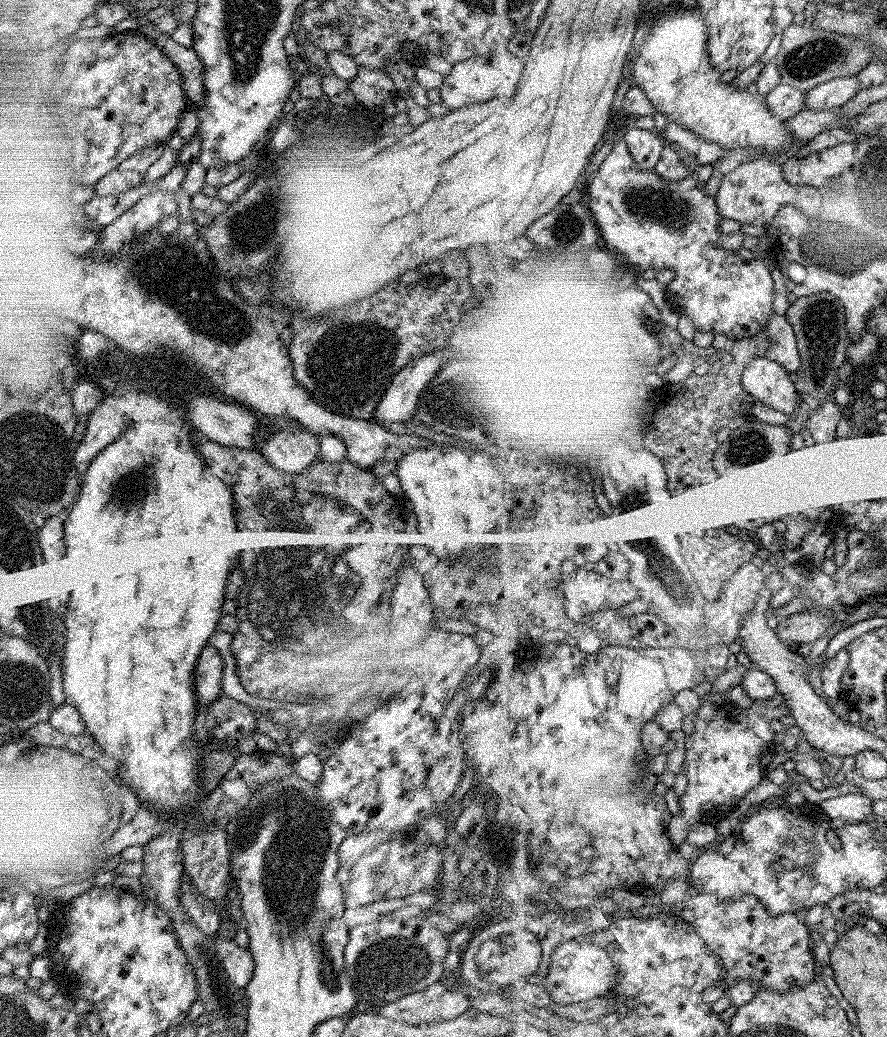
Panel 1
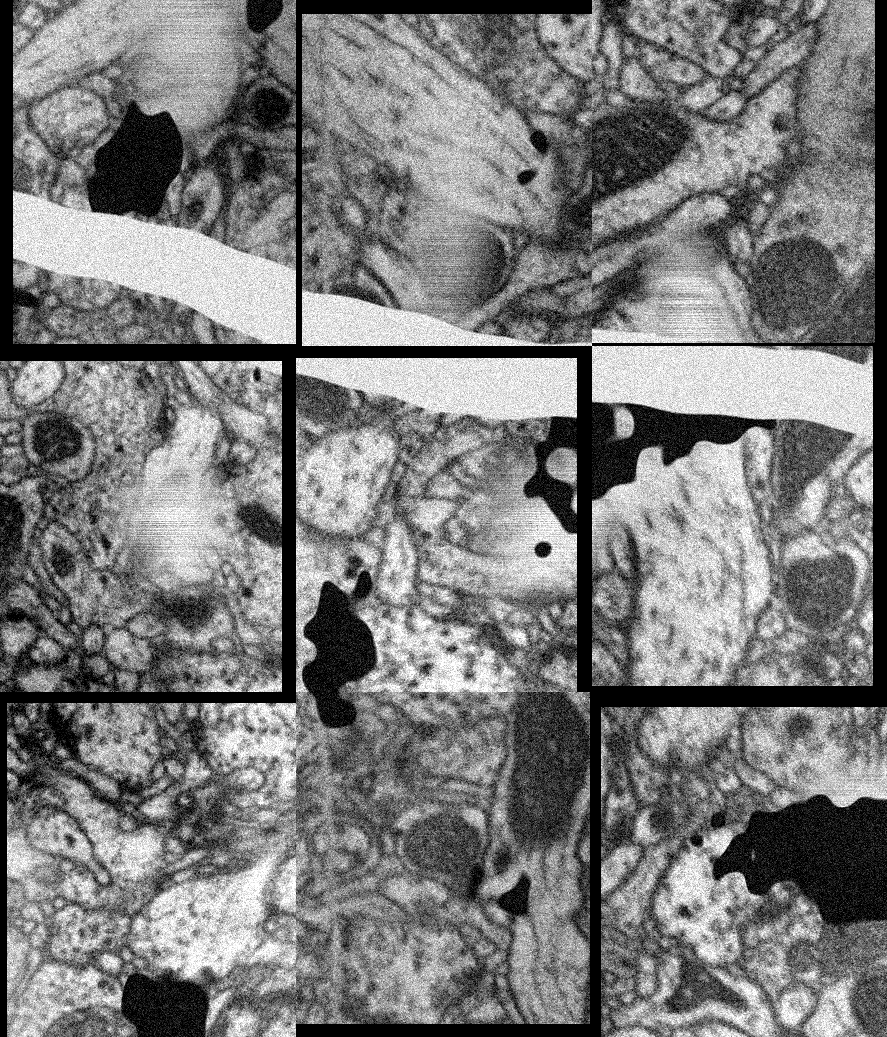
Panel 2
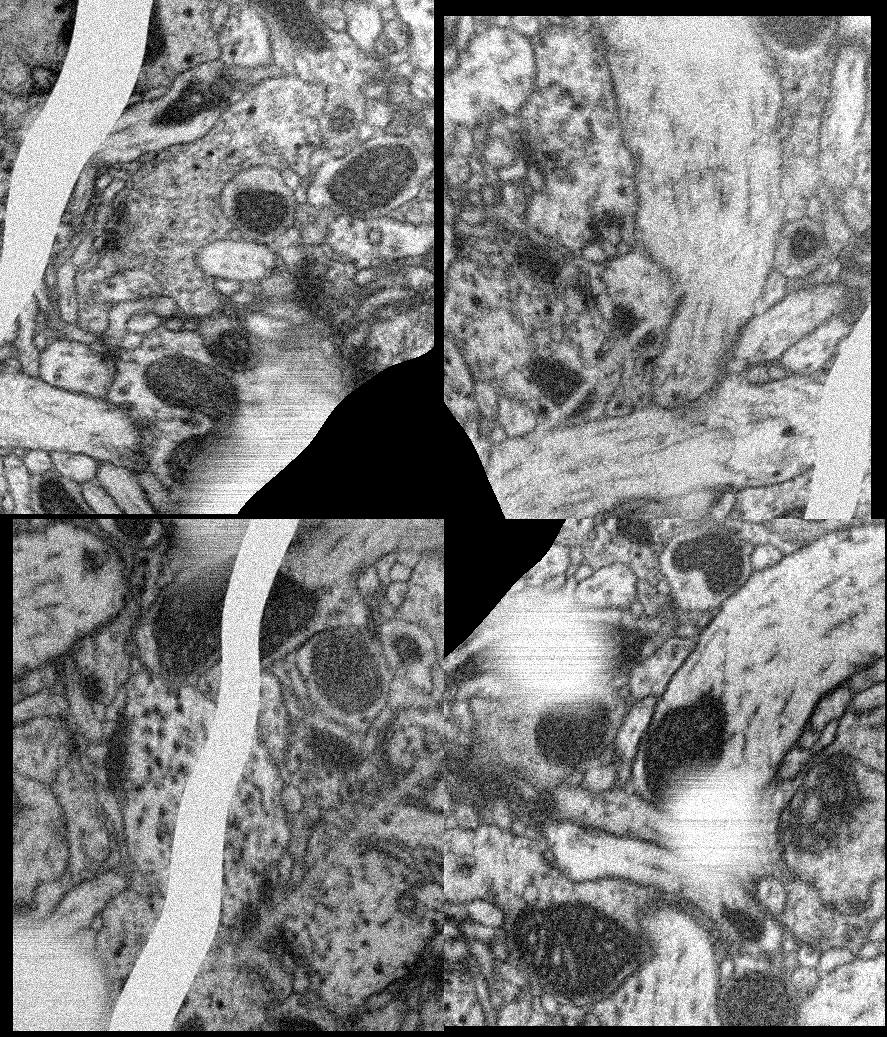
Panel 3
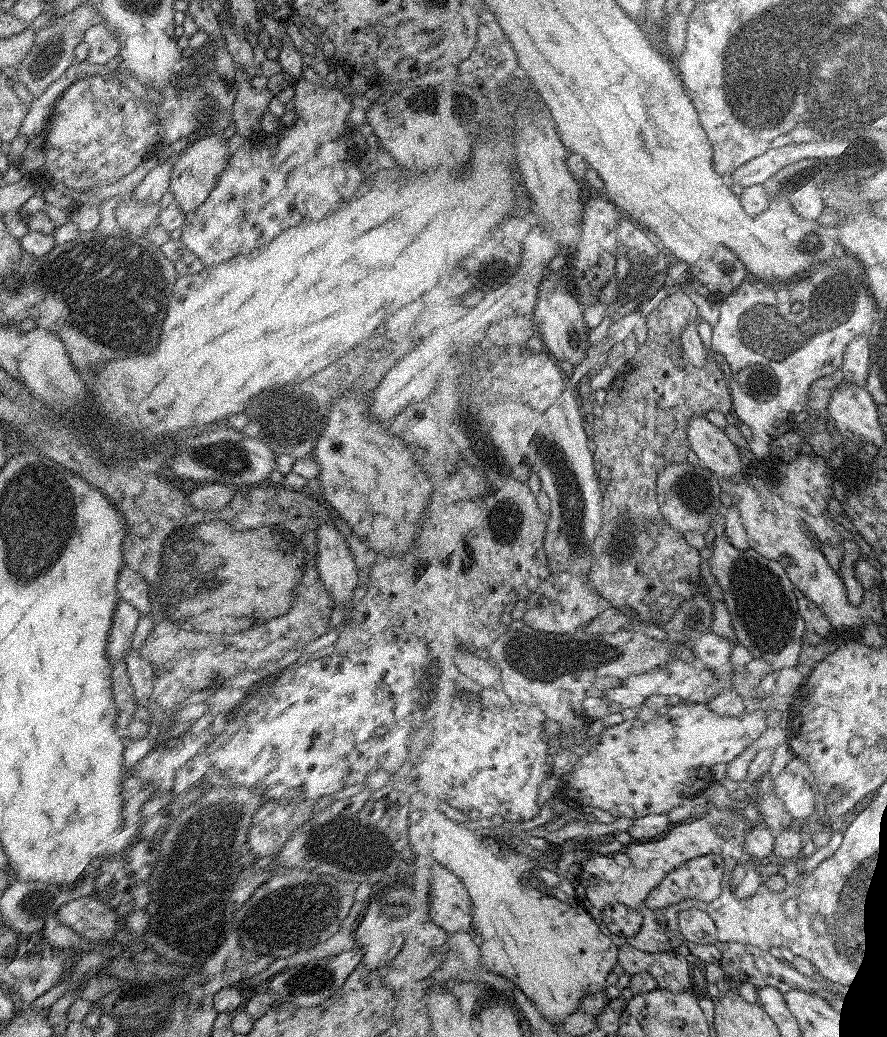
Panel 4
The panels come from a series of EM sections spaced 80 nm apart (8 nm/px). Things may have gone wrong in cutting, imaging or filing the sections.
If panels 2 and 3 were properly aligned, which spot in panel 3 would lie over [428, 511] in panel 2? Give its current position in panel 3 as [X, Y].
[50, 897]

